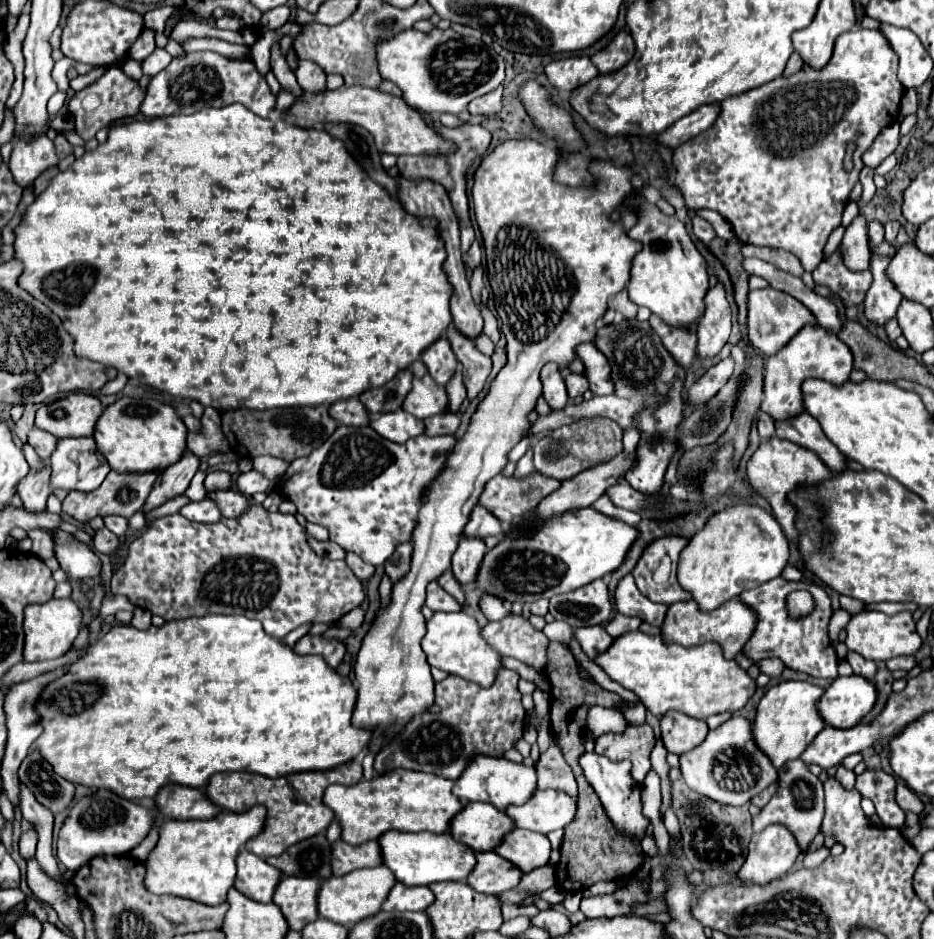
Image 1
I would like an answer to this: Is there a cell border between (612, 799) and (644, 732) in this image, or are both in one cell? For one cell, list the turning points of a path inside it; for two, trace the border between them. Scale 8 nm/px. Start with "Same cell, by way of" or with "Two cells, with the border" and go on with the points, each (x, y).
Two cells, with the border (594, 752), (597, 755), (608, 757), (614, 762), (629, 760), (632, 763), (631, 773), (633, 779), (638, 784), (641, 784)

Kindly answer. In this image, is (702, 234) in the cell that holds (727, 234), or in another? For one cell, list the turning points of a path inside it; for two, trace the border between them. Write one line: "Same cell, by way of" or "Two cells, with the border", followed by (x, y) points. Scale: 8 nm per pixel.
Two cells, with the border (696, 214), (699, 217), (706, 219), (713, 226), (713, 229), (716, 233), (716, 238)

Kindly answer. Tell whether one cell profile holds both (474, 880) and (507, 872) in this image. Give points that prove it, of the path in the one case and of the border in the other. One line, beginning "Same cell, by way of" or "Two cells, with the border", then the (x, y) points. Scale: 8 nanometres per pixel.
Same cell, by way of (491, 877)

